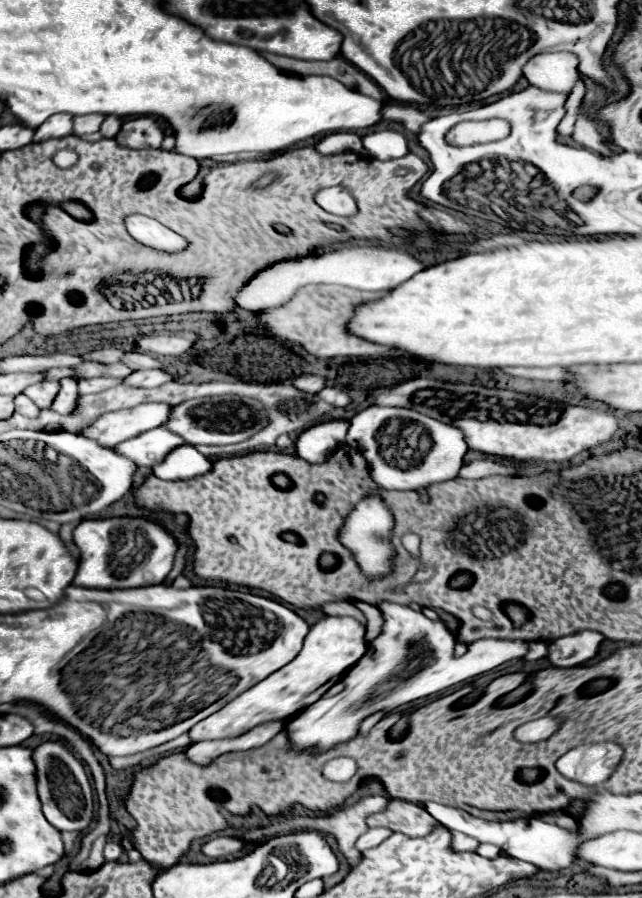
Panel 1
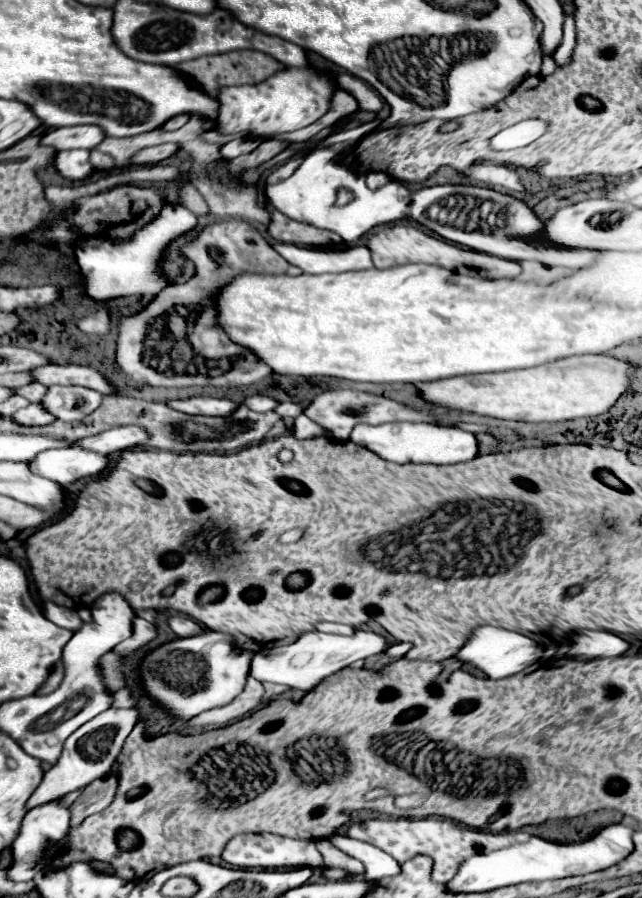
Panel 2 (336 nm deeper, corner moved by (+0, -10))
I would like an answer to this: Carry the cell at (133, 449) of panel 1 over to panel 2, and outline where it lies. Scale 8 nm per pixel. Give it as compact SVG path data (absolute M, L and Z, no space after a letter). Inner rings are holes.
M70 447L70 449L54 449L44 451L38 459L30 461L30 467L38 475L46 475L60 485L70 485L84 477L96 477L110 465L108 455Z

